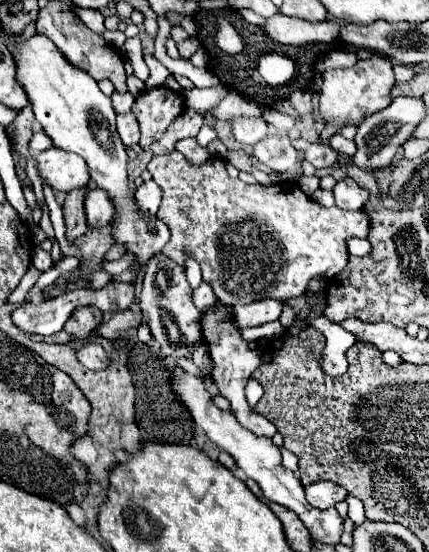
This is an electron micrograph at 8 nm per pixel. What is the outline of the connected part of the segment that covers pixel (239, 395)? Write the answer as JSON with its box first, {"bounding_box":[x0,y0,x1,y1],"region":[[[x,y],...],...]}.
{"bounding_box":[199,304,277,438],"region":[[[221,304],[209,306],[205,312],[201,312],[199,326],[201,326],[201,330],[203,330],[203,342],[205,342],[207,348],[209,348],[209,358],[211,358],[211,364],[213,364],[211,380],[213,380],[215,386],[219,388],[221,396],[231,402],[231,412],[235,412],[235,418],[239,420],[239,424],[241,424],[243,428],[251,430],[251,432],[257,434],[257,436],[269,436],[269,438],[271,438],[271,436],[277,432],[275,426],[273,426],[267,418],[255,414],[255,412],[249,408],[247,400],[245,400],[243,388],[245,388],[245,384],[247,384],[251,372],[253,372],[255,368],[259,368],[259,364],[261,364],[261,354],[259,354],[259,350],[251,350],[249,344],[247,344],[247,340],[243,340],[241,328],[239,328],[239,324],[237,324],[237,320],[235,320],[235,312],[233,312],[231,308],[227,308],[227,306],[221,306]]]}

